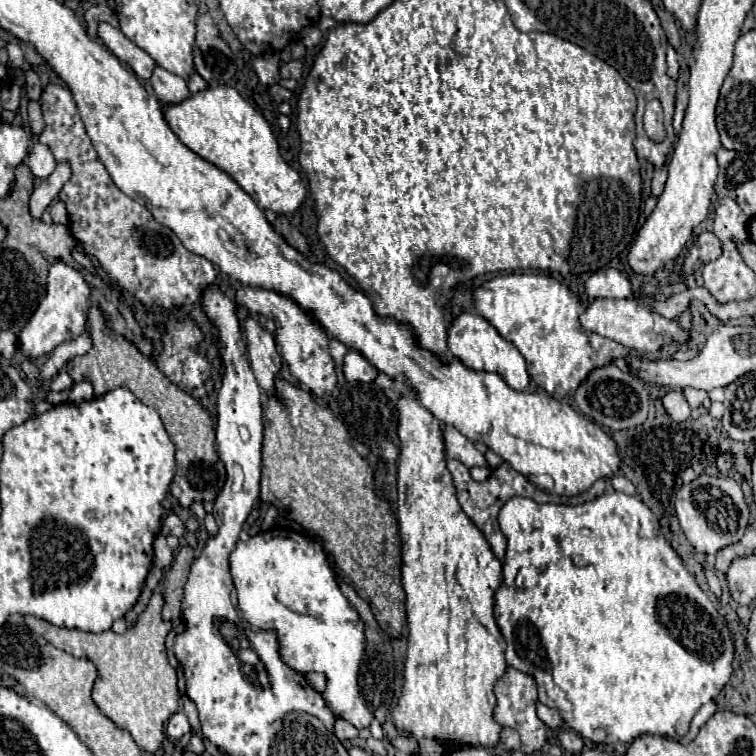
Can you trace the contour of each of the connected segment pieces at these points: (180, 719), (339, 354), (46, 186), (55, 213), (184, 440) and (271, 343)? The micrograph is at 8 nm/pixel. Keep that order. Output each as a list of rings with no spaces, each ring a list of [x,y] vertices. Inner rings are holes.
[[[178,711],[178,713],[172,715],[172,719],[168,721],[168,725],[166,725],[166,735],[168,735],[170,741],[178,741],[178,739],[182,737],[182,733],[186,733],[186,731],[190,731],[188,717],[186,717],[182,711]]]
[[[331,338],[329,342],[329,349],[335,365],[337,367],[341,367],[344,356],[348,352],[348,348],[337,339]]]
[[[66,161],[58,163],[58,167],[54,169],[54,173],[50,177],[46,177],[32,193],[32,199],[30,199],[30,213],[32,217],[38,217],[42,215],[42,211],[50,205],[50,201],[54,197],[58,197],[60,189],[64,187],[64,183],[72,177],[72,169]]]
[[[54,201],[50,205],[50,215],[52,215],[52,221],[54,223],[62,223],[62,225],[68,225],[68,213],[66,213],[66,205],[62,201]]]
[[[98,305],[90,307],[88,331],[92,335],[94,345],[84,357],[74,357],[68,361],[67,369],[70,377],[76,383],[88,379],[94,385],[94,395],[104,395],[116,387],[126,387],[144,405],[154,407],[158,411],[158,415],[162,417],[162,423],[176,445],[178,483],[174,479],[172,491],[170,491],[172,497],[176,497],[176,493],[178,493],[178,503],[186,509],[190,509],[192,503],[204,503],[204,501],[214,503],[220,489],[224,487],[226,469],[214,447],[216,435],[214,435],[214,423],[212,423],[210,411],[198,399],[194,399],[190,393],[186,393],[180,387],[176,387],[174,383],[170,383],[160,373],[160,369],[156,367],[156,363],[150,357],[142,355],[130,341],[126,341],[116,331],[112,331],[106,325],[106,317]]]
[[[252,317],[246,319],[244,323],[244,333],[248,339],[248,355],[250,355],[250,365],[256,375],[258,385],[264,389],[266,395],[270,397],[280,397],[276,389],[276,379],[280,377],[282,371],[282,357],[276,349],[276,341],[272,333],[264,331],[258,321]]]

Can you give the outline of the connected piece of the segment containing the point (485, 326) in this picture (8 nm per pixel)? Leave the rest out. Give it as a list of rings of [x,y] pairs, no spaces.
[[[462,313],[454,321],[454,325],[448,331],[448,349],[468,369],[498,373],[514,391],[524,391],[530,383],[528,371],[526,371],[526,359],[522,357],[522,353],[510,341],[506,341],[484,317],[476,313]]]

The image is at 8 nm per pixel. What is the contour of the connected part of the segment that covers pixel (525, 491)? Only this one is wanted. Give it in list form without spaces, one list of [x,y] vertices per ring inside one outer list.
[[[448,459],[448,469],[450,469],[452,477],[454,477],[456,495],[458,495],[458,501],[460,501],[460,505],[462,505],[464,513],[466,513],[466,515],[474,521],[474,525],[484,533],[484,537],[488,539],[488,543],[490,543],[494,555],[496,555],[500,561],[502,561],[504,555],[506,555],[506,537],[504,537],[504,533],[502,533],[500,527],[498,527],[498,511],[502,509],[502,505],[504,505],[508,499],[512,499],[512,497],[530,497],[530,499],[536,499],[536,503],[580,505],[580,503],[588,503],[588,501],[600,497],[600,495],[606,491],[606,483],[600,479],[600,481],[596,481],[596,483],[590,487],[590,491],[586,491],[584,495],[578,495],[578,497],[574,497],[574,499],[566,499],[566,497],[560,499],[558,495],[550,495],[550,493],[544,493],[544,491],[540,491],[538,487],[534,487],[524,475],[520,475],[518,471],[514,471],[506,461],[504,461],[500,467],[492,469],[490,477],[488,477],[484,483],[476,483],[476,481],[470,477],[468,467],[464,467],[462,463],[456,463],[456,459]]]

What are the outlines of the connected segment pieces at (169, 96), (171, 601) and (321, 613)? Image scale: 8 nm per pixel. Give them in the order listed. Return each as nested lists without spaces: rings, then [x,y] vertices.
[[[156,67],[156,71],[150,77],[150,83],[152,83],[154,93],[160,103],[176,105],[176,103],[182,103],[184,99],[190,97],[186,81],[162,67]]]
[[[180,547],[172,567],[164,575],[164,599],[166,599],[164,619],[178,619],[182,615],[180,605],[182,605],[184,585],[186,585],[192,561],[194,561],[194,549],[192,547]]]
[[[274,529],[274,531],[260,533],[256,537],[250,537],[248,541],[238,541],[234,551],[230,553],[230,575],[238,591],[238,607],[244,619],[256,629],[276,633],[282,661],[290,669],[302,675],[306,675],[308,671],[324,673],[328,679],[328,685],[324,689],[324,699],[328,707],[338,717],[350,721],[356,729],[368,727],[374,715],[368,711],[366,701],[362,699],[358,689],[358,669],[366,649],[364,623],[356,613],[356,609],[348,603],[348,599],[340,593],[336,575],[330,569],[328,559],[322,547],[318,545],[318,541],[306,533],[298,533],[292,529],[282,533]]]

